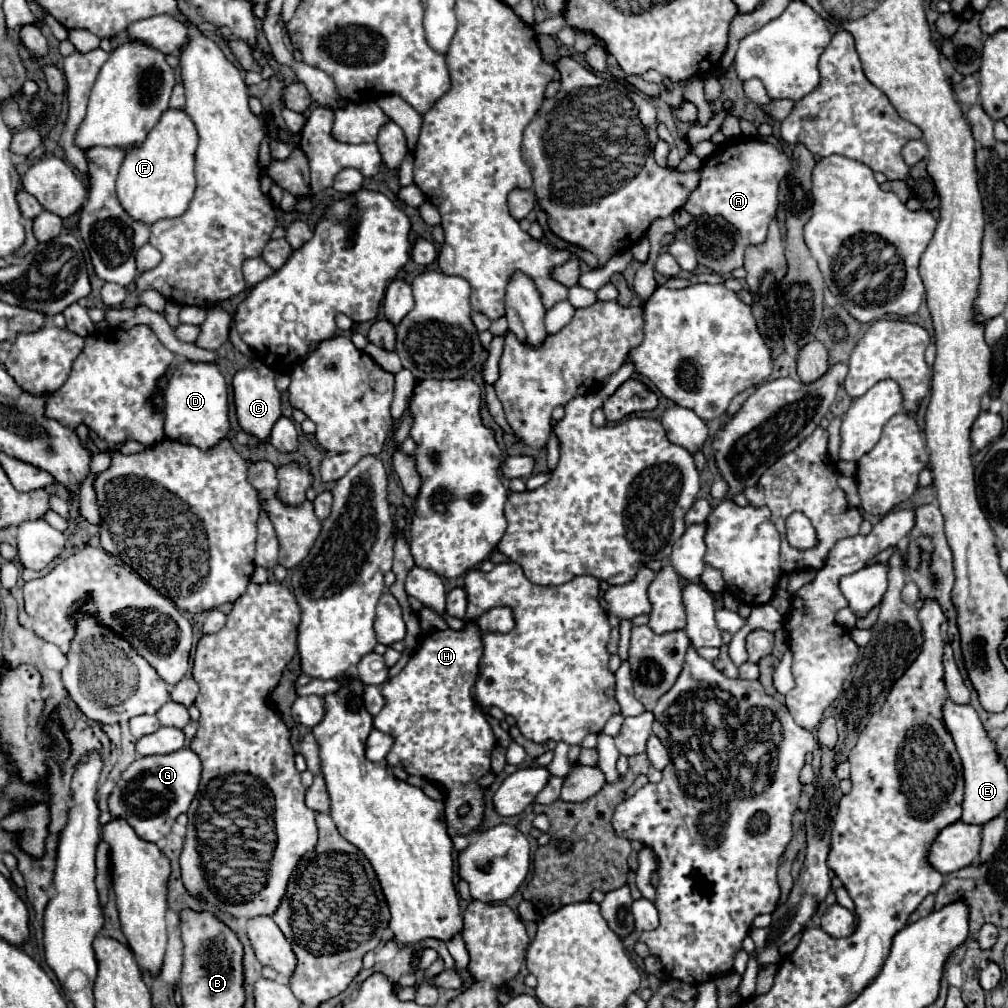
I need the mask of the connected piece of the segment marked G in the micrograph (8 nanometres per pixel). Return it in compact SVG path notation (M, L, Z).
M184 747L170 755L140 757L122 773L120 781L116 783L108 799L108 805L114 817L120 815L128 819L128 823L134 827L140 839L156 843L172 829L176 817L188 811L190 801L198 791L198 781L200 781L200 759L192 749Z

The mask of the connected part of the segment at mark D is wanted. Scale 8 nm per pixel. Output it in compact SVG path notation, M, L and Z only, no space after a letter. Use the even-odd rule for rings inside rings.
M178 363L164 391L164 433L182 443L192 443L202 451L214 449L230 431L228 389L216 363Z

